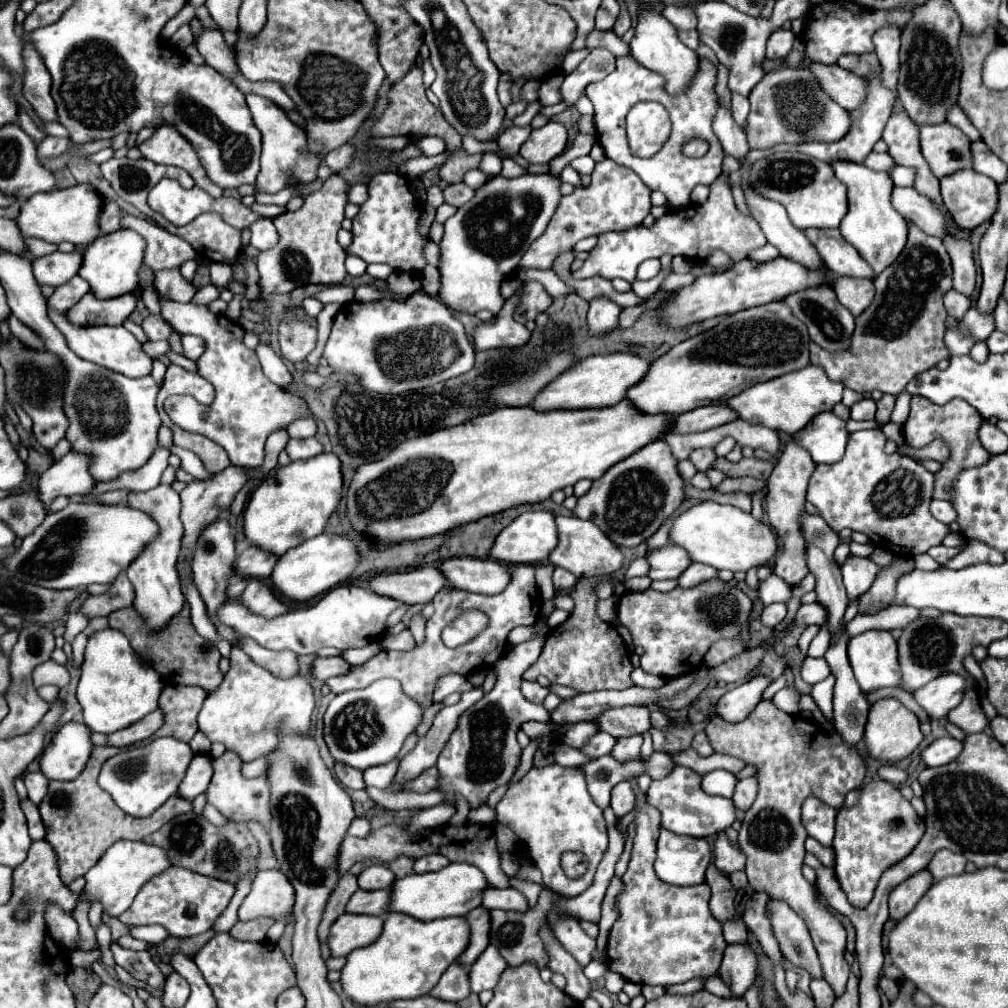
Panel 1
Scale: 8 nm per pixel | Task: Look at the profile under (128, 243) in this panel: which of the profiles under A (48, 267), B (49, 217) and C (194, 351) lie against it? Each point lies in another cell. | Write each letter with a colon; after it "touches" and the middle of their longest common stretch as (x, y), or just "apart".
A: touches (82, 261)
B: touches (92, 241)
C: apart

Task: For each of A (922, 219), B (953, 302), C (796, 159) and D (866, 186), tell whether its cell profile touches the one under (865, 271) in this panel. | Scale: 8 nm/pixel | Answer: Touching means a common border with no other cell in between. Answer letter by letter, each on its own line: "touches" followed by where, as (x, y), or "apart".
A: apart
B: apart
C: touches (820, 227)
D: touches (857, 251)

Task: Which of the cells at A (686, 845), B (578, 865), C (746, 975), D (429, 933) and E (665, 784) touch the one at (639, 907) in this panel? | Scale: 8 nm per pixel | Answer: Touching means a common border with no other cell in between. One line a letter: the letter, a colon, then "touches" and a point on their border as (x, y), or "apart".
A: touches (661, 878)
B: apart
C: touches (721, 959)
D: apart
E: touches (654, 808)

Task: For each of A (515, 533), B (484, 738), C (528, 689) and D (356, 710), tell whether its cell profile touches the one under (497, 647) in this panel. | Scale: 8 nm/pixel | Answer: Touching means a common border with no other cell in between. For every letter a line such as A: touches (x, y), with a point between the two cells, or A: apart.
A: touches (520, 563)
B: touches (499, 658)
C: apart
D: touches (383, 678)

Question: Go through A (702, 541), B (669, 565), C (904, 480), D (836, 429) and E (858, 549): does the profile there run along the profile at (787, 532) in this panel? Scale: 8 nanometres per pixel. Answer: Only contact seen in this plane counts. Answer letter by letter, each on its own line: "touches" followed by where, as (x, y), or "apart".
A: touches (775, 537)
B: apart
C: touches (808, 482)
D: touches (805, 449)
E: apart

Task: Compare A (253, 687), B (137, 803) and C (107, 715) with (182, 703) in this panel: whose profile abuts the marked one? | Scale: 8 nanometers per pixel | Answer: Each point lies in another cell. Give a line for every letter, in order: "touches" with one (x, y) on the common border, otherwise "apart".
A: touches (199, 710)
B: touches (175, 739)
C: touches (159, 696)

